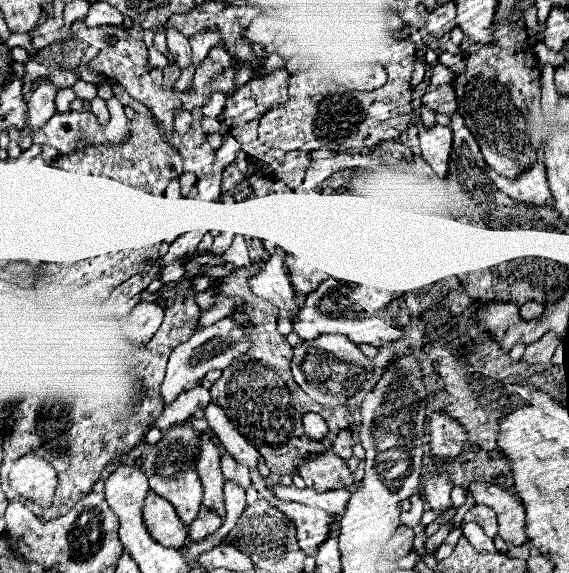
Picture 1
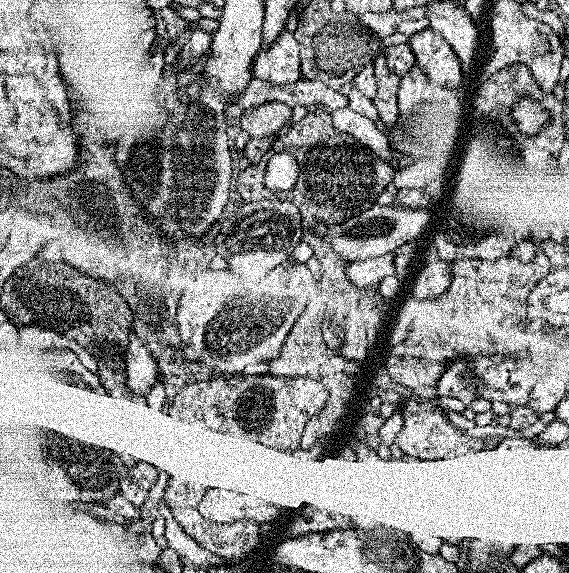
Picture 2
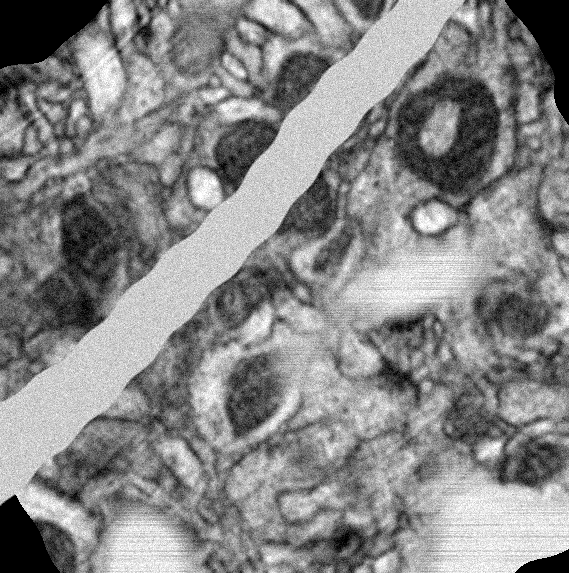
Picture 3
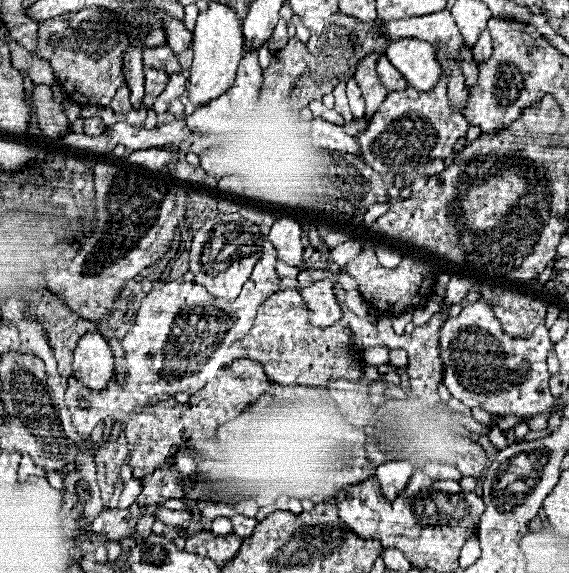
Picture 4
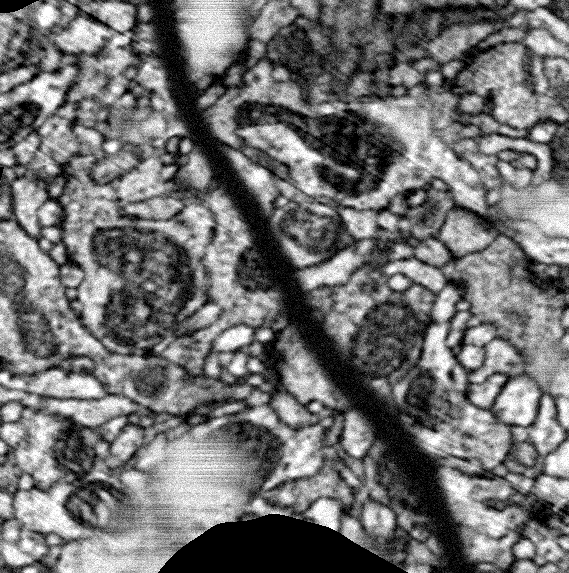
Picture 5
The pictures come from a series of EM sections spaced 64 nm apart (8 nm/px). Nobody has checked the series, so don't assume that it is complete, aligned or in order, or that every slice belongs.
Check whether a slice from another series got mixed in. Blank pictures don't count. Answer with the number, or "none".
none

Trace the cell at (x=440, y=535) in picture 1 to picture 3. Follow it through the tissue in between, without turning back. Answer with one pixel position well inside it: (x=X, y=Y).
(x=16, y=171)

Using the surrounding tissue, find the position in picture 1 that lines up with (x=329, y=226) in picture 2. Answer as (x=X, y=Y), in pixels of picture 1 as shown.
(x=271, y=354)

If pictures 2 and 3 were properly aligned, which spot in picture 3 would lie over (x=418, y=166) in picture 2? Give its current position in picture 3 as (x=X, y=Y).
(x=354, y=154)

